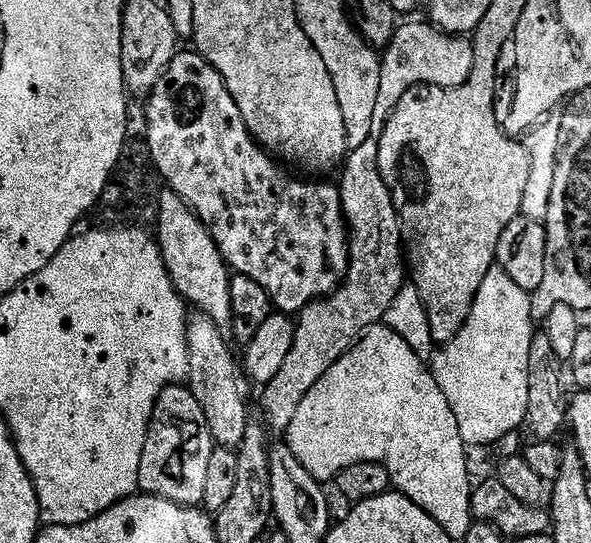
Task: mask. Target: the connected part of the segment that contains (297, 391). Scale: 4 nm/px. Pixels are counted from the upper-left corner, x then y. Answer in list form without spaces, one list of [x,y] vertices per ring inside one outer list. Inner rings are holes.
[[[432,23],[405,24],[396,29],[391,42],[381,56],[379,94],[375,101],[375,119],[371,122],[371,138],[363,146],[352,149],[344,161],[345,173],[339,179],[341,205],[345,211],[348,229],[349,269],[341,285],[329,296],[312,300],[296,317],[295,342],[291,346],[283,367],[269,384],[264,385],[261,412],[275,431],[284,433],[299,410],[299,402],[356,346],[358,340],[384,321],[387,306],[407,282],[407,268],[403,263],[403,233],[399,212],[387,199],[383,178],[375,174],[377,140],[383,134],[389,115],[395,110],[399,98],[416,84],[434,84],[440,88],[454,88],[471,74],[473,42],[465,36],[451,36],[434,28]]]

